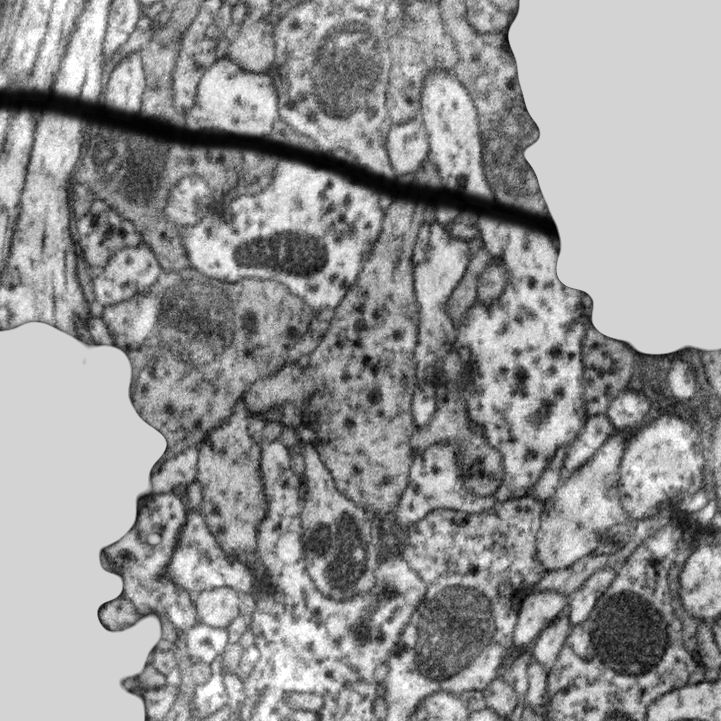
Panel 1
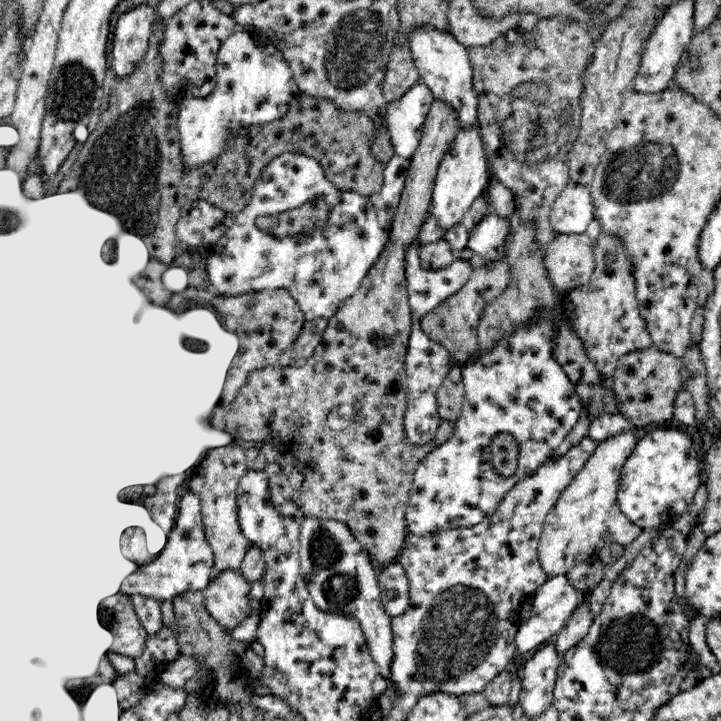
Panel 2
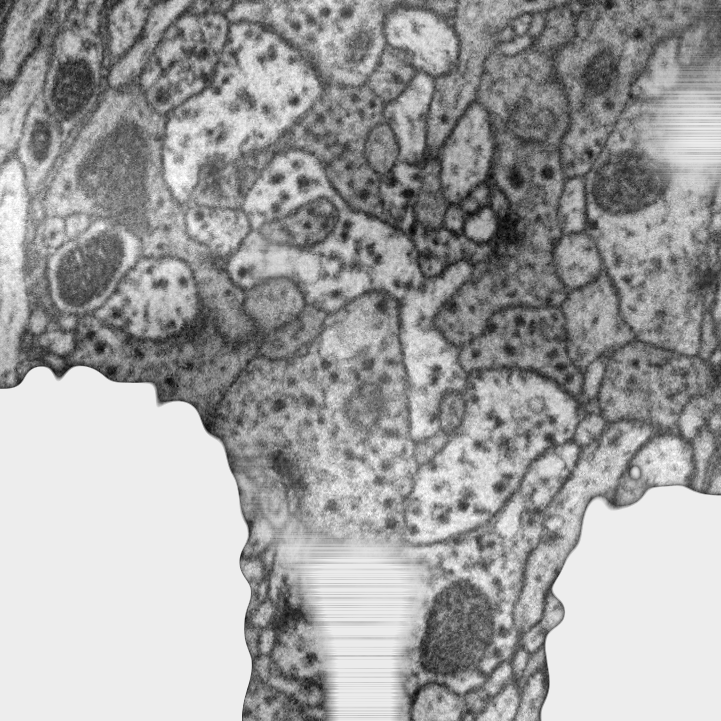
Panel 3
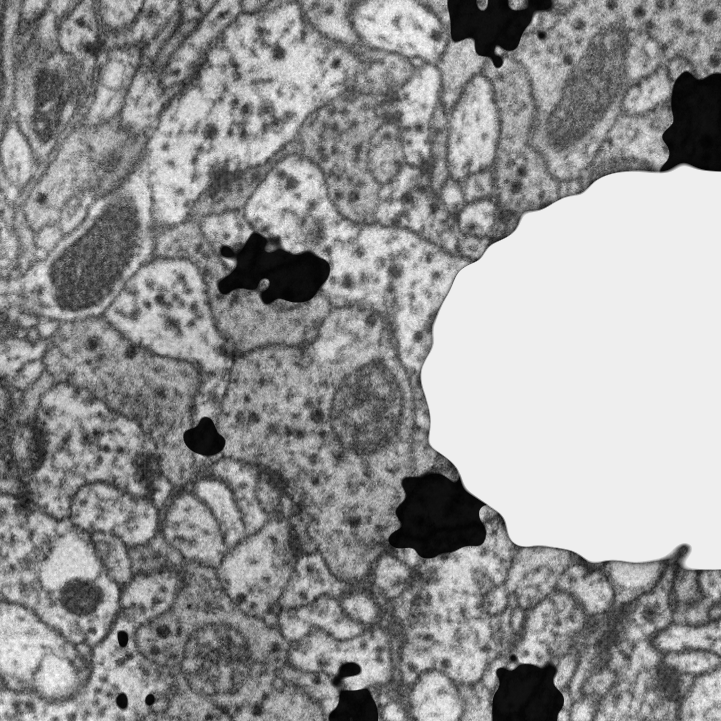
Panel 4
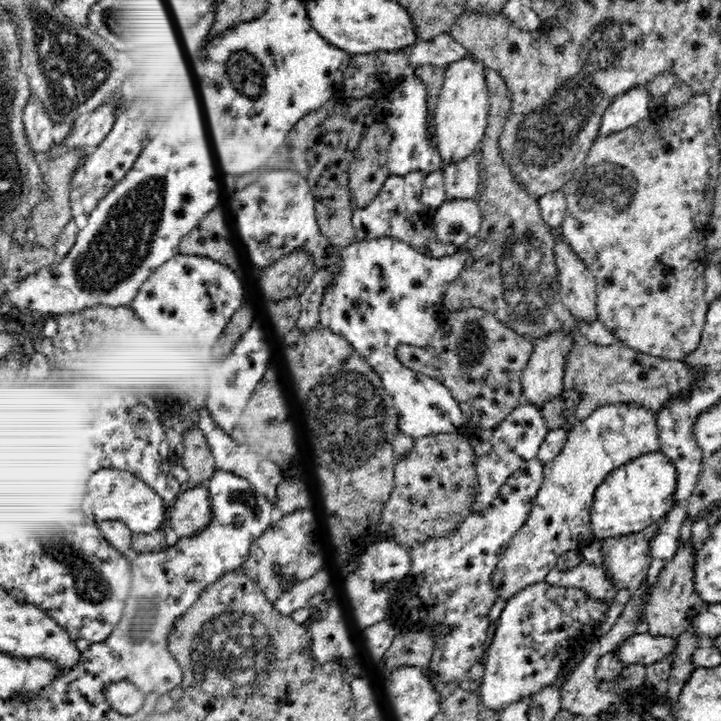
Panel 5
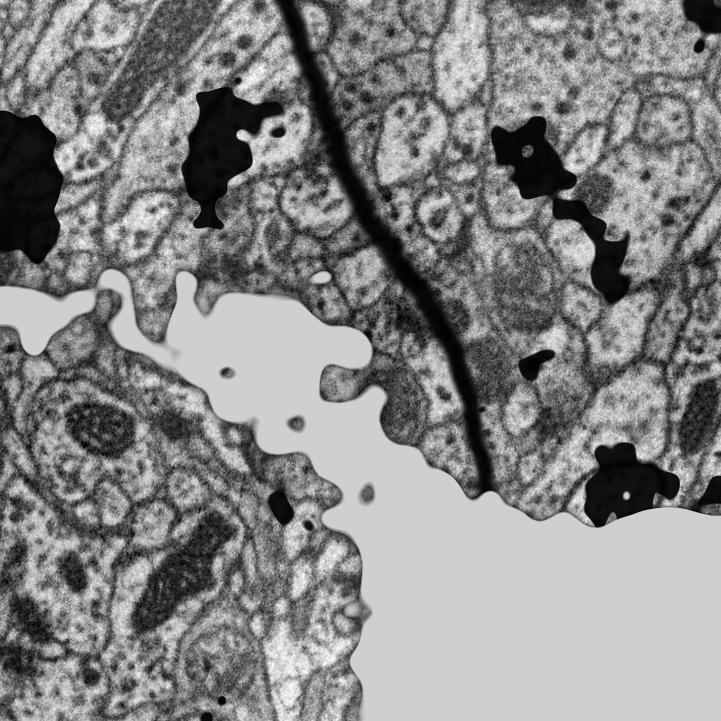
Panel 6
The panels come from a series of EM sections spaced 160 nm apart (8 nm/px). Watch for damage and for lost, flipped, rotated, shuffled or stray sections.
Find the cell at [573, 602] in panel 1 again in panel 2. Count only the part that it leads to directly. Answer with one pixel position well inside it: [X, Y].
[577, 628]

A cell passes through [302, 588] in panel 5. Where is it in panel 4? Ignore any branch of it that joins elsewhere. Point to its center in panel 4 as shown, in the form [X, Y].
[312, 578]

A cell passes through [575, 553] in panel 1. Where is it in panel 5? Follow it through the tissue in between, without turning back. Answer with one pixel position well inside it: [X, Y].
[613, 435]

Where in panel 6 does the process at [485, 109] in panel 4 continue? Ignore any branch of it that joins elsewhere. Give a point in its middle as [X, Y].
[461, 60]

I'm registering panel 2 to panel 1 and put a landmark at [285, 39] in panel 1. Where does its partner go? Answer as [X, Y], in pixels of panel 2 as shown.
[289, 20]

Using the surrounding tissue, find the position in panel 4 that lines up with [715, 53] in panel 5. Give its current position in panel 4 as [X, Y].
[720, 51]

